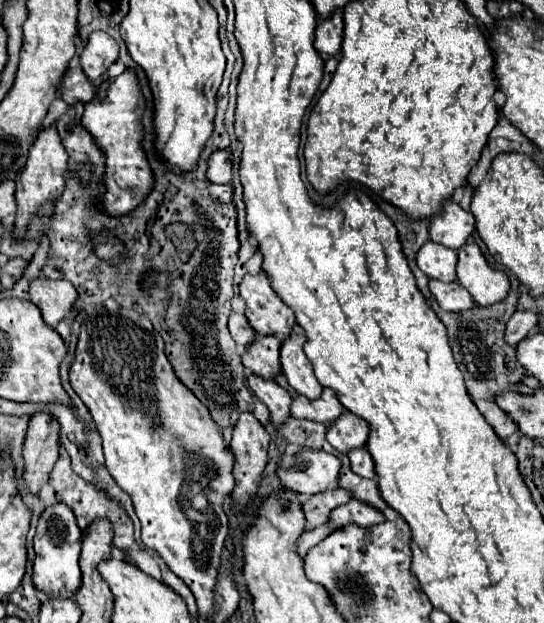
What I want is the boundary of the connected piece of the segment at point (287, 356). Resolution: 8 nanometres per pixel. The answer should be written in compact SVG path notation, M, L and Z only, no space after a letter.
M294 325L292 333L288 335L286 341L282 341L280 347L280 367L284 377L288 379L290 387L308 397L308 399L318 399L322 385L316 381L312 363L304 355L304 331L300 325Z

